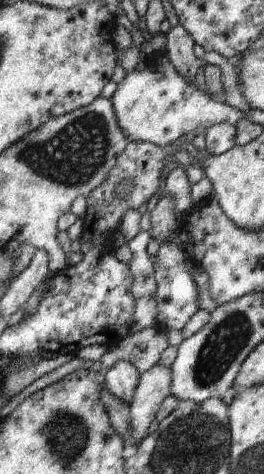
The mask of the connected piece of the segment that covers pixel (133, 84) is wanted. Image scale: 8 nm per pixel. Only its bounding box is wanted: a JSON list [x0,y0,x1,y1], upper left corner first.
[110,51,244,148]

